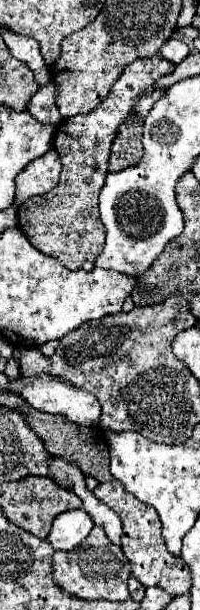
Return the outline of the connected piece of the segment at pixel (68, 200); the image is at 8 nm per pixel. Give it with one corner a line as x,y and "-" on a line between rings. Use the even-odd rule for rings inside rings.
157,54
149,58
139,58
129,64
111,88
111,96
99,104
99,108
89,114
75,116
57,126
55,150
61,156
63,170
59,184
41,196
33,196
19,206
19,228
27,234
31,244
43,254
55,256
69,270
79,270
85,260
95,260
105,246
105,226
99,218
99,192
105,184
109,148
119,124
127,116
145,118
151,104
159,98
159,92
149,92
153,82
165,74
171,74
173,62
-
149,92
149,94
147,94

